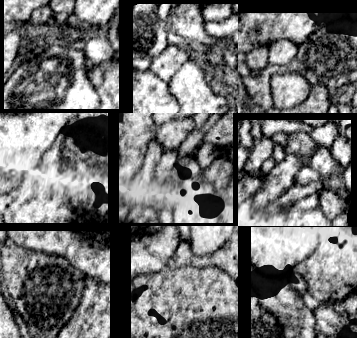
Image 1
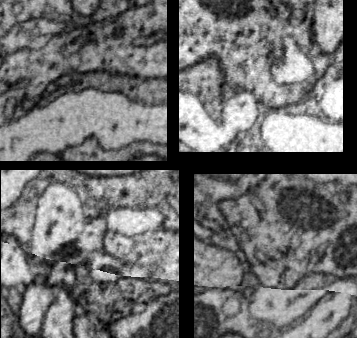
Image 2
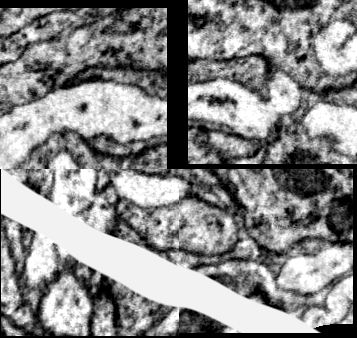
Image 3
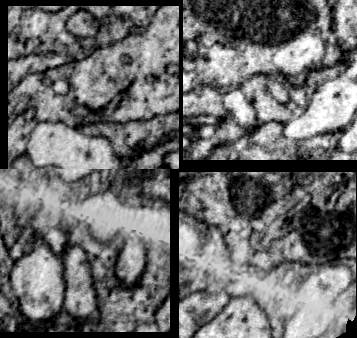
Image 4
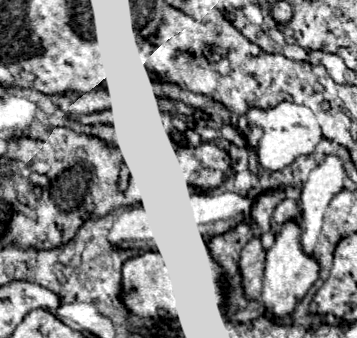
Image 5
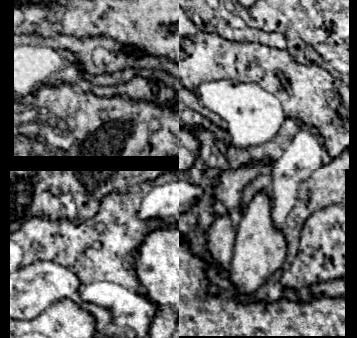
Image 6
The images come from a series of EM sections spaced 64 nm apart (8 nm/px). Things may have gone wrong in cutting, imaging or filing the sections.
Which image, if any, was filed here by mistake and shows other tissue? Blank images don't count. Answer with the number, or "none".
1

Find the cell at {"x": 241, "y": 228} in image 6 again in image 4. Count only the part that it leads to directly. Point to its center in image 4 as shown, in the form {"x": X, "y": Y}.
{"x": 36, "y": 279}

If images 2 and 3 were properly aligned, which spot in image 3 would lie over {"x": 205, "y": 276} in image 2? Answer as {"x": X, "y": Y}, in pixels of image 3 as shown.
{"x": 200, "y": 241}

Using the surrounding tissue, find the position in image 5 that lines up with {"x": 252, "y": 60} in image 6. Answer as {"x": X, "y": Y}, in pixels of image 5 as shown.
{"x": 290, "y": 76}

